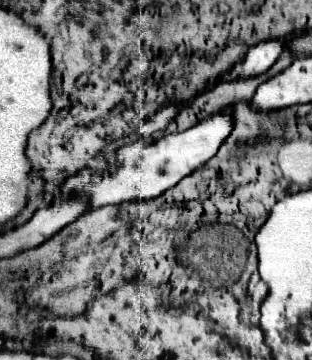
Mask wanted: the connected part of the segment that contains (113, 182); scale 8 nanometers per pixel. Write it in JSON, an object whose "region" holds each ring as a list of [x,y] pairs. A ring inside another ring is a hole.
{"region":[[[224,106],[222,110],[210,114],[208,118],[200,120],[196,126],[180,134],[166,134],[154,144],[142,144],[140,140],[128,144],[130,150],[128,152],[118,150],[116,168],[114,172],[106,176],[100,176],[88,168],[80,170],[78,176],[70,178],[70,182],[62,186],[60,196],[72,194],[72,192],[84,194],[92,208],[100,208],[104,204],[120,204],[128,200],[156,198],[168,188],[176,186],[184,176],[202,168],[218,152],[218,148],[224,144],[224,140],[230,136],[232,130],[234,130],[234,106]]]}

